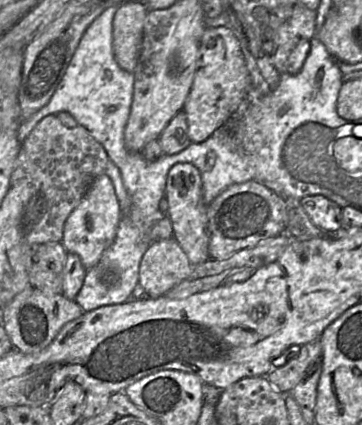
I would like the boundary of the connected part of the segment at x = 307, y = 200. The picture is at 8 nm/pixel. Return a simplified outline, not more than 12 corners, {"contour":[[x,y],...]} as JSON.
{"contour":[[323,195],[300,199],[317,227],[342,228],[342,209]]}

